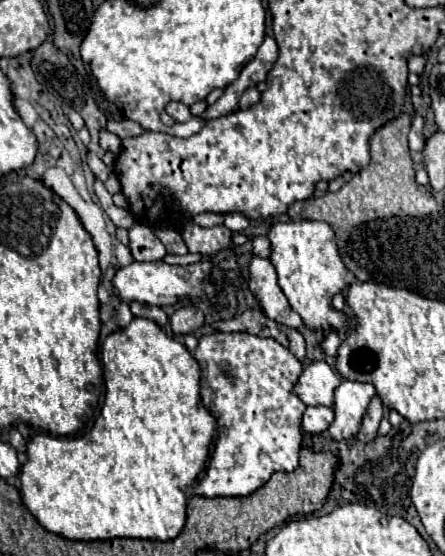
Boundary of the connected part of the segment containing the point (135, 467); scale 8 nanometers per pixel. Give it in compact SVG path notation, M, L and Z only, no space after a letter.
M134 318L126 328L112 332L102 344L102 364L106 395L102 412L94 428L82 438L56 438L50 434L36 434L28 440L28 462L22 466L20 484L22 484L22 502L38 518L38 522L64 538L70 540L106 540L106 538L142 538L142 540L174 540L186 522L186 488L192 486L204 468L210 452L210 442L216 432L216 418L208 414L200 398L200 366L196 358L188 352L184 344L174 338L168 338L160 326L148 318Z

